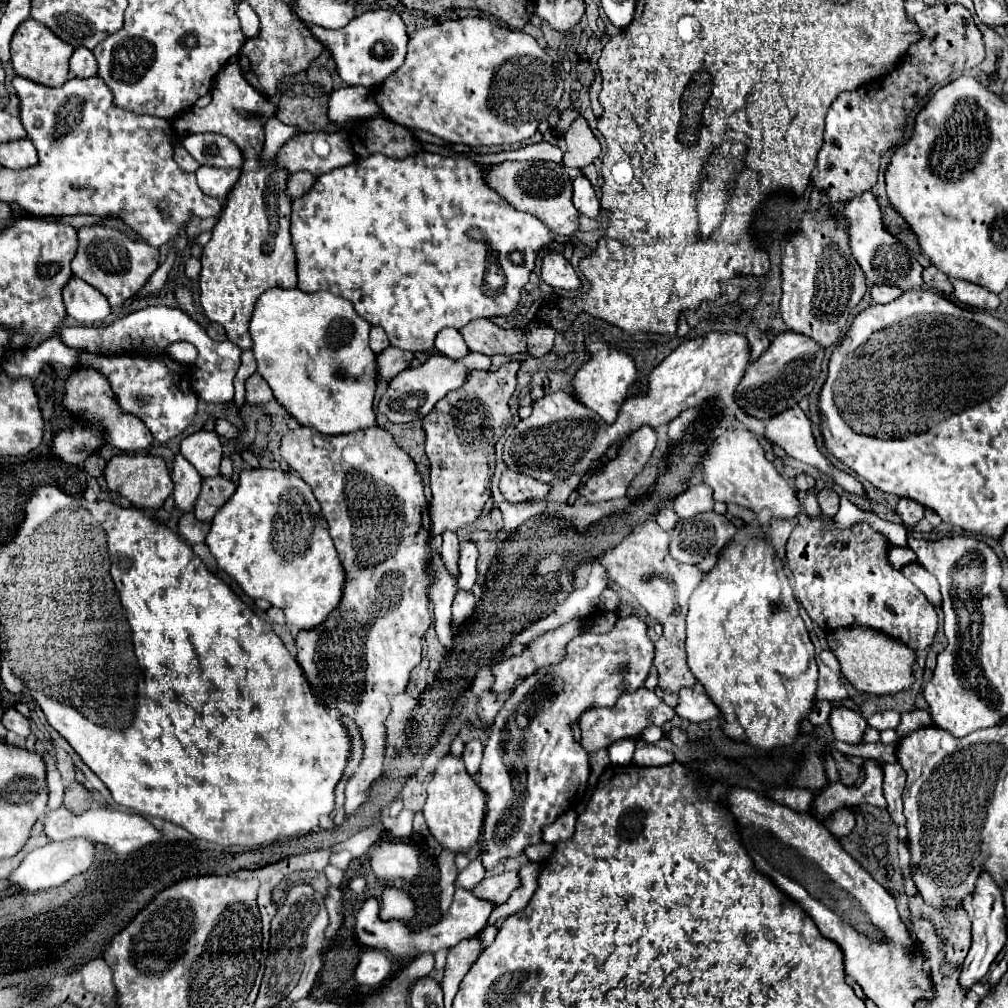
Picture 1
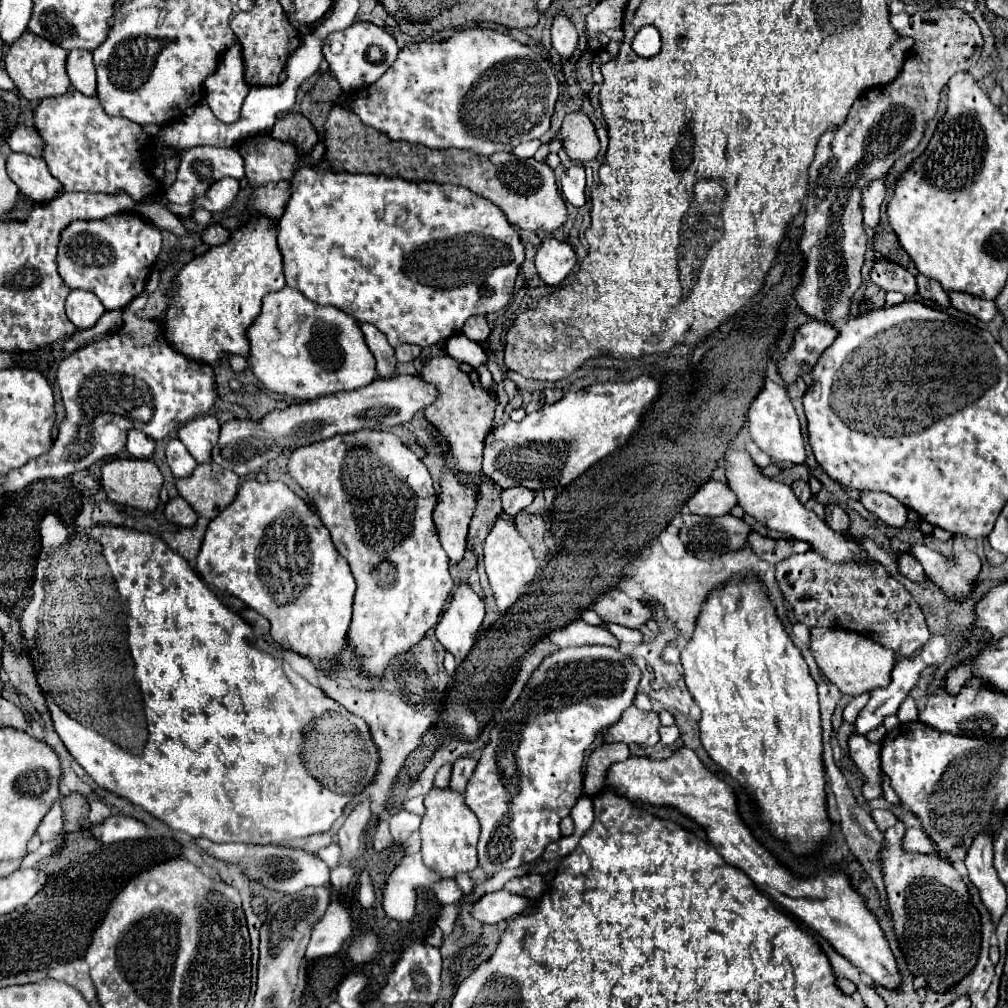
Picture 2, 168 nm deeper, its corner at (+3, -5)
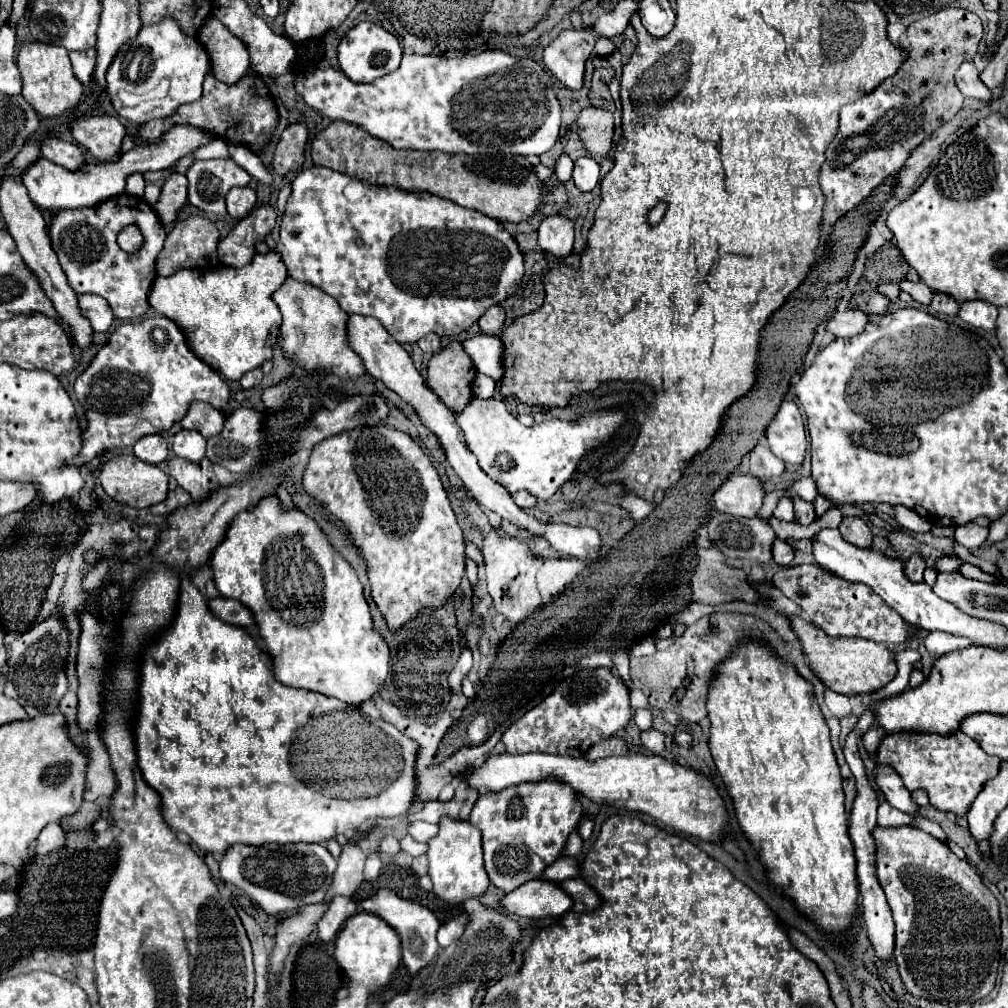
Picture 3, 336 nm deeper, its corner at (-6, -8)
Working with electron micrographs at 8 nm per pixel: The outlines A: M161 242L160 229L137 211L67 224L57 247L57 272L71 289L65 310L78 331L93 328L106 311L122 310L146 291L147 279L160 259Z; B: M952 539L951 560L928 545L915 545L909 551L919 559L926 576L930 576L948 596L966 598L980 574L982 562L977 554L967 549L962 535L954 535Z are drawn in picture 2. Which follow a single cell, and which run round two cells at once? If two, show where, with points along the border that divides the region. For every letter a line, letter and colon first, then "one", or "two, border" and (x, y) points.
A: two, border (71, 289), (79, 288), (90, 291), (106, 310)
B: one

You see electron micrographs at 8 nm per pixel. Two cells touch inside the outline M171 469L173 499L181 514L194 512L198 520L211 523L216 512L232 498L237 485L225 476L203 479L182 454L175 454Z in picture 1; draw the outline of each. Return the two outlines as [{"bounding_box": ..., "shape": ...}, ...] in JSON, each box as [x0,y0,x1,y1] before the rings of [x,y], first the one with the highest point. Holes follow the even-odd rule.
[{"bounding_box":[171,454,203,514],"shape":[[[175,454],[171,469],[173,499],[178,511],[187,514],[194,511],[194,505],[201,492],[203,478],[182,454]]]},{"bounding_box":[194,476,237,523],"shape":[[[215,476],[202,480],[201,492],[194,505],[194,515],[198,520],[211,523],[216,512],[232,498],[237,485],[225,476]]]}]

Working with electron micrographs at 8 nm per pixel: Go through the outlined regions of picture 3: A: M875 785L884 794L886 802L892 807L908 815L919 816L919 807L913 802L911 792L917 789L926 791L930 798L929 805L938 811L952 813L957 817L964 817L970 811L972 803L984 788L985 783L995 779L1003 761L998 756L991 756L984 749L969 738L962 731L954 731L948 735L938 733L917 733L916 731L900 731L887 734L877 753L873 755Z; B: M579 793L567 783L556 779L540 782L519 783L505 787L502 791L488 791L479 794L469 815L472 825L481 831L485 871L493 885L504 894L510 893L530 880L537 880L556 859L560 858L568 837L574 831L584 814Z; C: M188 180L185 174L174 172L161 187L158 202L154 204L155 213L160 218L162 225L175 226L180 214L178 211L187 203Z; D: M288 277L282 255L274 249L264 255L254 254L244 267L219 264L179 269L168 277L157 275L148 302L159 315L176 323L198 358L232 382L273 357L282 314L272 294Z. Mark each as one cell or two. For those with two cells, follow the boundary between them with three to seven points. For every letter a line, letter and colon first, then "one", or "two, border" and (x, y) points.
A: two, border (875, 760), (877, 759), (890, 765), (910, 792)
B: one
C: one
D: one

